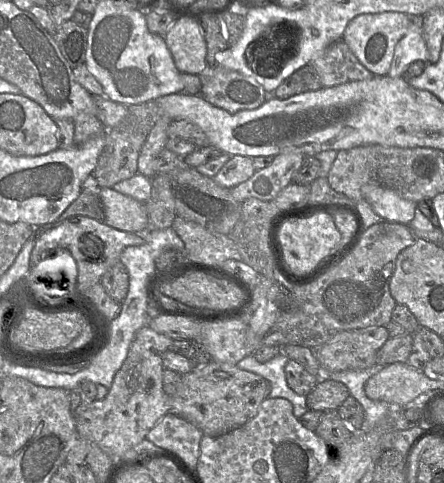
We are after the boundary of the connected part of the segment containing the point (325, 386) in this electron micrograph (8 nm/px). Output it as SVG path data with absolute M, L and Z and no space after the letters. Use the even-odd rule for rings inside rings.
M319 379L306 396L306 401L309 409L325 412L337 410L349 396L350 392L343 383L331 379Z

